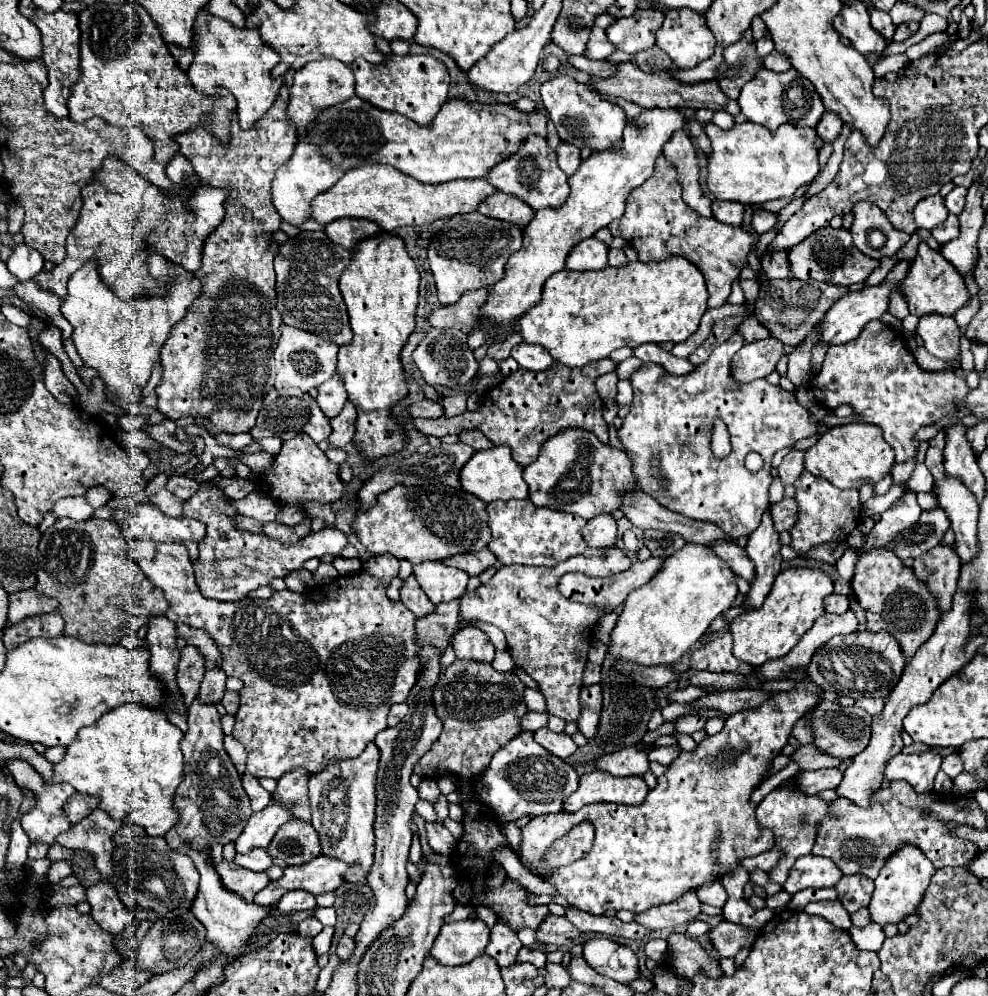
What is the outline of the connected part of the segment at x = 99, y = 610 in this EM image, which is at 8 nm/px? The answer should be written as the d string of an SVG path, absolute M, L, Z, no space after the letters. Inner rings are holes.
M58 518L56 524L42 534L38 548L38 582L34 590L60 602L56 612L64 618L64 636L72 636L88 644L118 644L124 636L136 634L152 616L162 616L170 608L164 592L152 586L136 560L132 560L130 544L124 534L120 534L120 526L114 520L90 518L76 522L72 518Z

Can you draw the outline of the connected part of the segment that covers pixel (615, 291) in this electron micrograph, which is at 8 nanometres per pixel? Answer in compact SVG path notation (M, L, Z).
M682 256L662 262L628 262L628 266L606 266L594 272L566 268L548 278L540 306L526 310L518 326L524 342L544 346L556 362L574 368L602 360L622 346L684 342L698 330L706 300L704 276Z

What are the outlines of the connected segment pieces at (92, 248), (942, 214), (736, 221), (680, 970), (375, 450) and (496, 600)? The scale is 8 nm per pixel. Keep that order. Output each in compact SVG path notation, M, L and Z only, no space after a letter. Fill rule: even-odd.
M110 156L104 160L94 180L82 190L84 206L72 234L66 240L66 260L60 266L54 266L54 270L42 272L34 280L44 290L52 290L60 298L64 298L66 284L72 272L76 272L78 268L82 268L82 264L96 256L102 278L120 298L132 300L144 294L162 294L164 284L152 278L145 263L147 255L160 252L170 262L176 262L186 270L196 272L200 268L204 238L208 238L208 234L216 230L216 226L224 218L226 198L228 190L204 184L194 186L186 202L180 192L174 196L166 196L154 184L144 180L122 158ZM141 244L148 244L149 247L141 247Z
M940 194L920 200L914 208L914 220L918 228L934 230L944 222L944 218L948 218L948 208L944 206L944 200Z
M714 200L712 202L712 212L714 218L724 222L724 224L732 224L732 226L740 226L742 218L744 218L744 206L738 202L726 202L726 200Z
M672 932L668 936L666 954L670 970L684 978L692 978L698 972L704 972L708 978L720 978L724 974L720 962L716 958L710 958L702 944L694 938L686 938L686 934Z
M378 232L376 236L358 242L352 250L350 264L340 276L340 292L348 308L354 338L350 344L340 346L338 374L344 380L348 398L358 410L354 438L368 460L404 448L400 424L390 418L388 408L408 394L404 370L400 366L400 350L416 326L418 284L420 274L404 240L390 232Z
M618 546L588 548L588 554L572 556L554 568L502 566L488 584L480 584L472 592L466 590L460 598L460 622L474 624L482 620L498 626L506 634L508 650L516 666L542 684L540 692L546 696L548 714L570 722L580 714L578 694L582 688L582 672L588 662L592 628L600 620L600 610L596 606L566 600L556 590L556 582L560 574L566 572L616 574L630 566L630 558Z

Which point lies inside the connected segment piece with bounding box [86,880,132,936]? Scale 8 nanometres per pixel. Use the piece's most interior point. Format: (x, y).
(106, 906)

